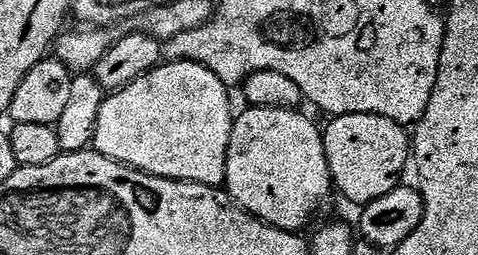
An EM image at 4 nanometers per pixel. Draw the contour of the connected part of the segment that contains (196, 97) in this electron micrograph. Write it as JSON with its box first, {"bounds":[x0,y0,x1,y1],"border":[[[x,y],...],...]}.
{"bounds":[92,60,235,188],"border":[[[169,60],[148,70],[122,90],[112,91],[99,108],[99,120],[93,133],[92,149],[98,150],[116,162],[122,162],[132,170],[170,178],[180,182],[198,182],[218,188],[224,187],[227,156],[231,144],[231,132],[235,109],[229,103],[230,87],[215,72],[198,62]]]}

